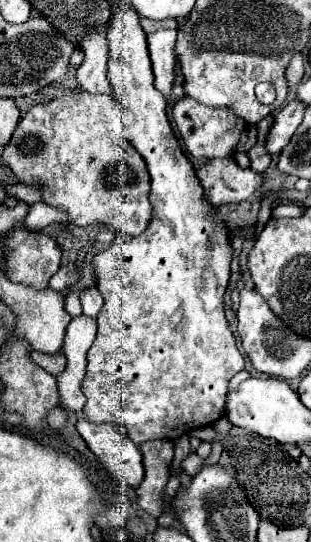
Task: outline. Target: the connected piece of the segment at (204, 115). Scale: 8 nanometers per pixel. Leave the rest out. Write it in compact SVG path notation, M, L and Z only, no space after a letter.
M181 97L181 101L177 101L177 105L173 107L173 119L175 119L175 125L179 129L179 135L187 147L187 151L195 157L207 157L207 159L215 159L215 157L225 159L229 155L233 155L239 135L247 127L243 121L239 121L239 117L235 117L231 113L231 109L205 107L189 97Z

